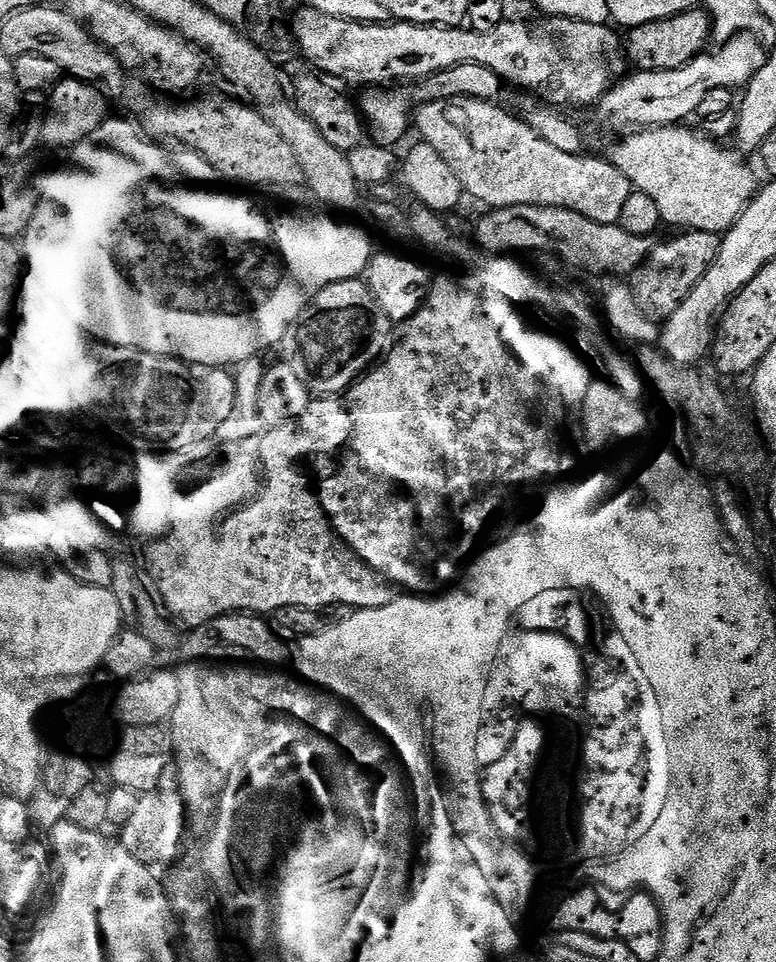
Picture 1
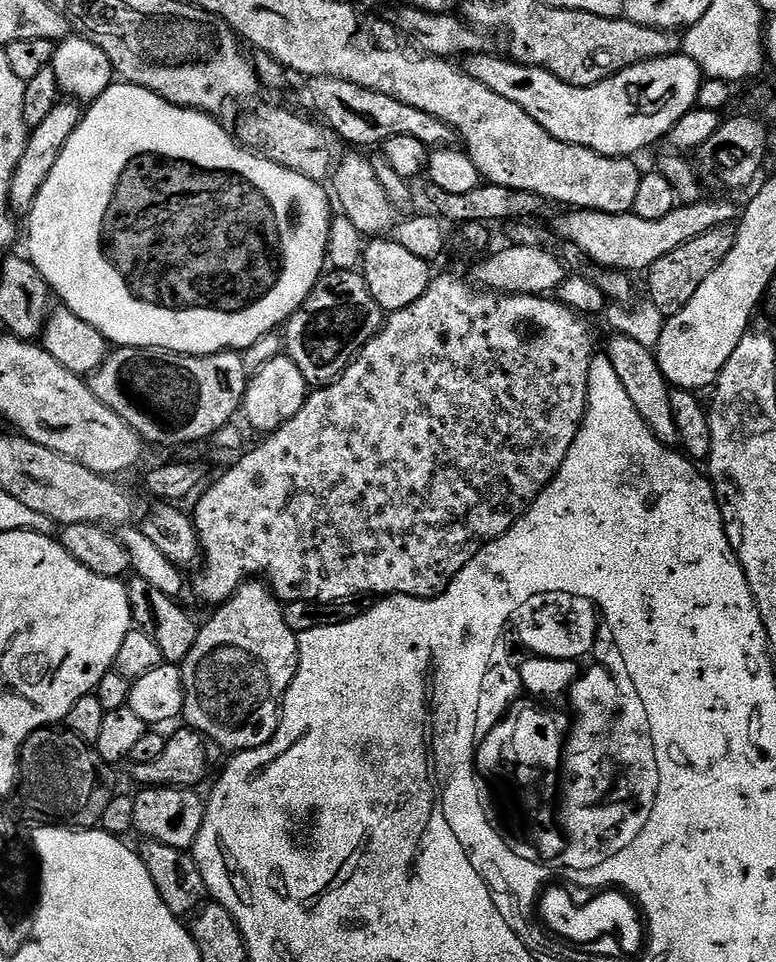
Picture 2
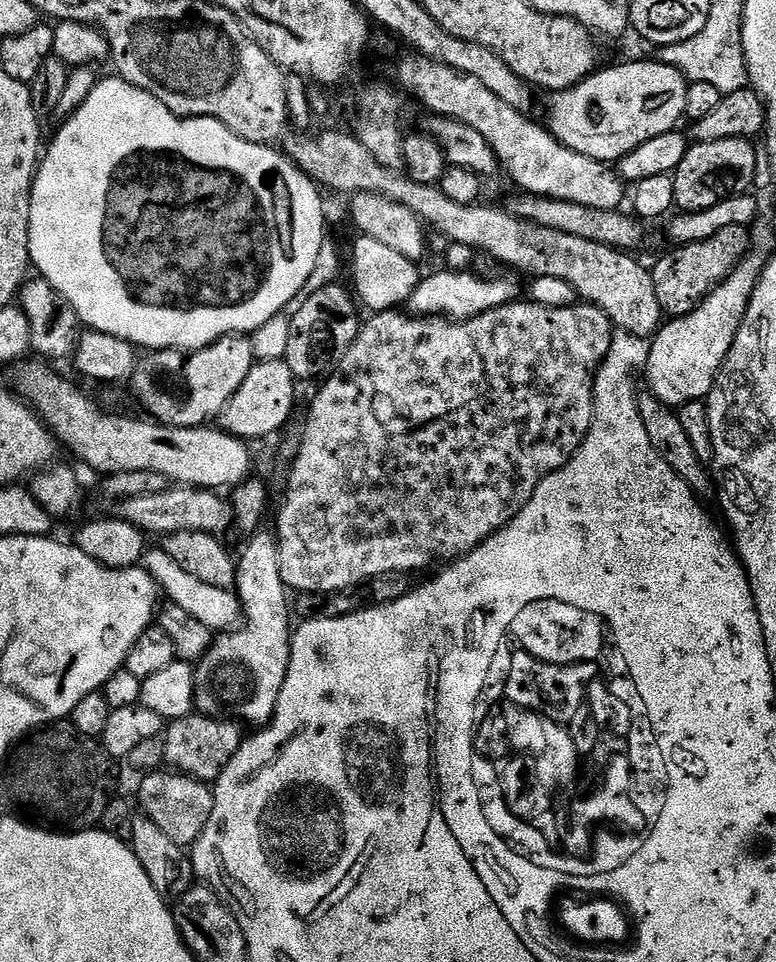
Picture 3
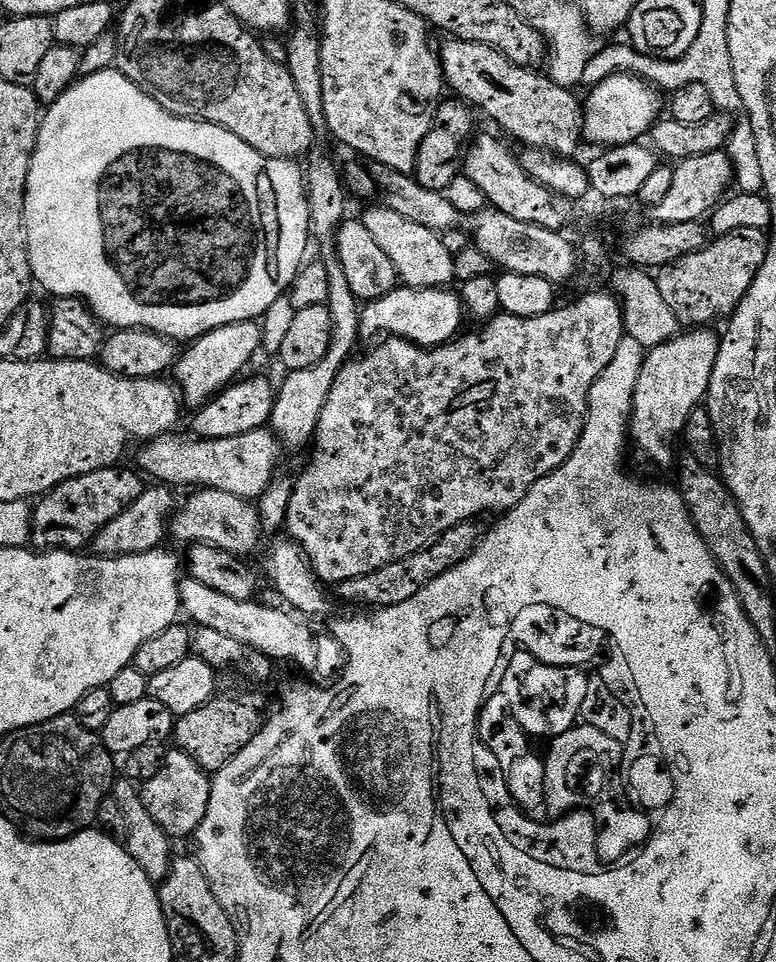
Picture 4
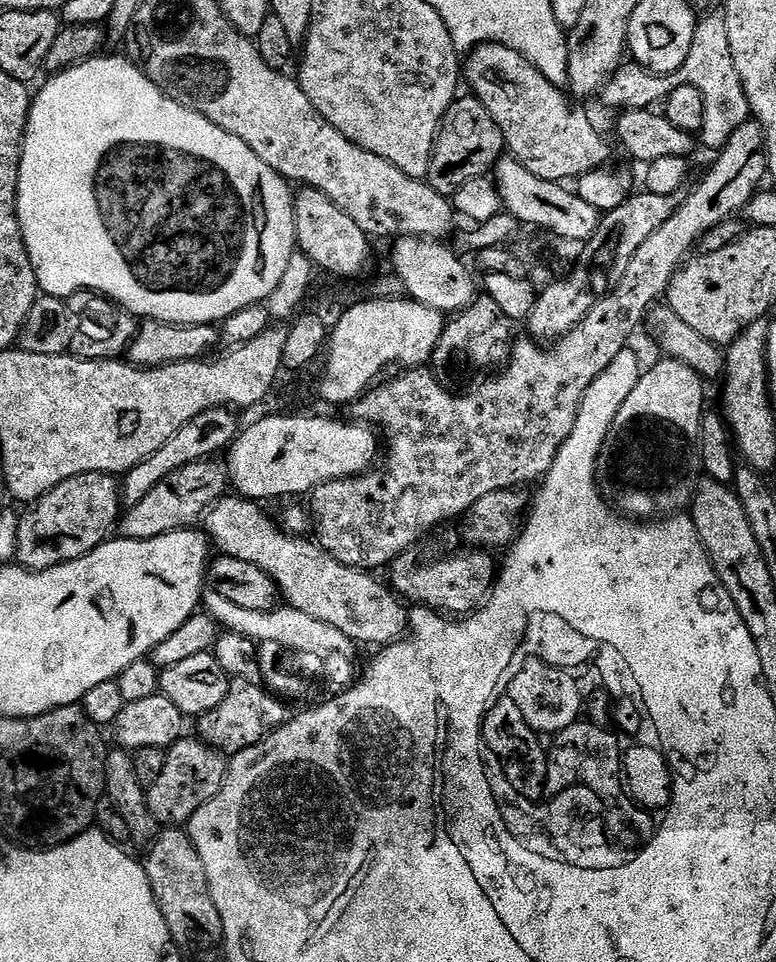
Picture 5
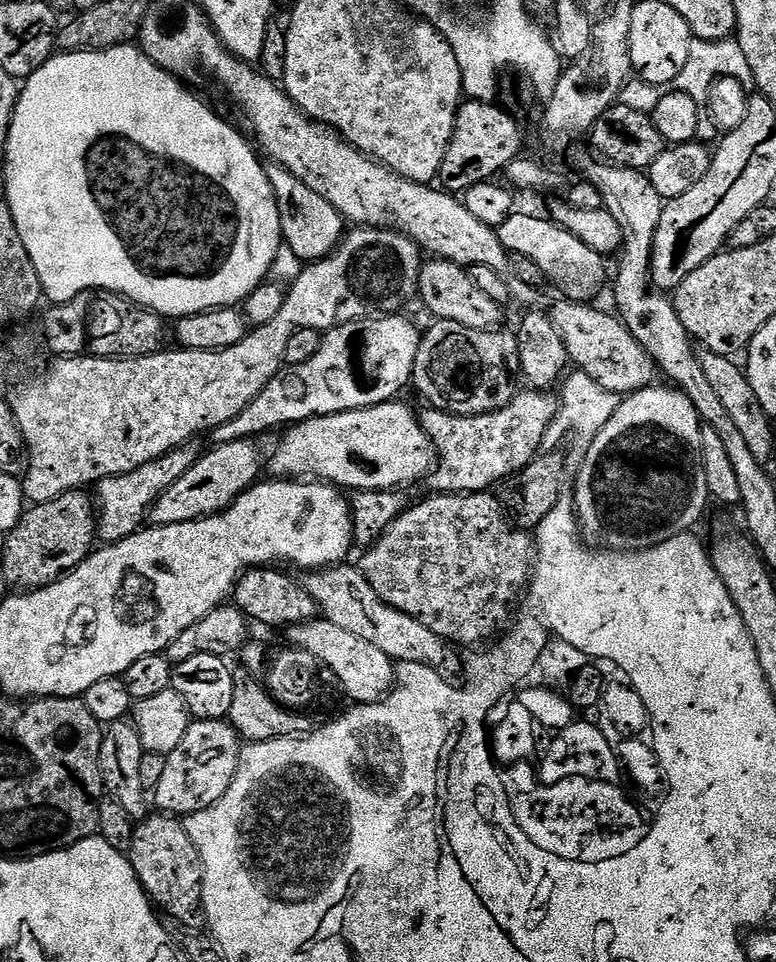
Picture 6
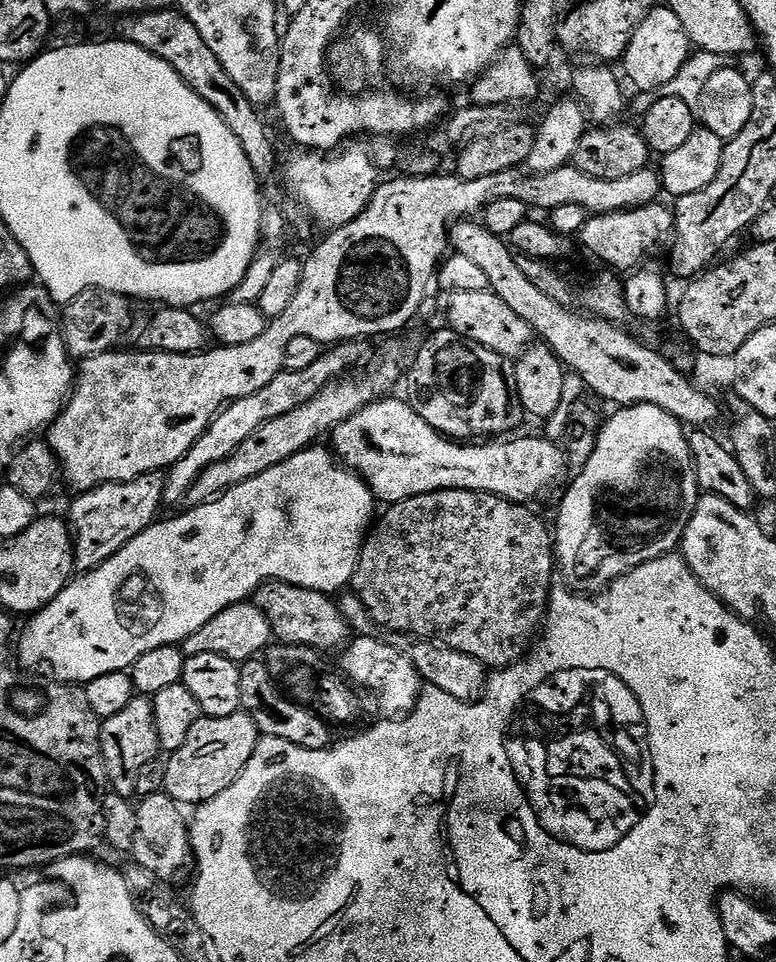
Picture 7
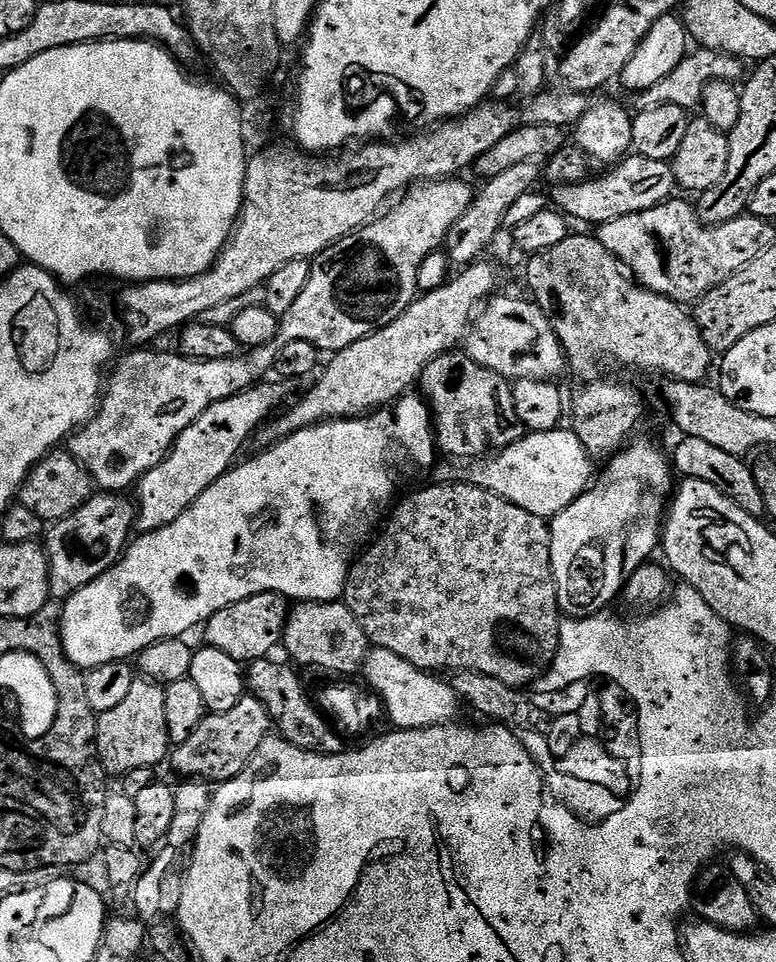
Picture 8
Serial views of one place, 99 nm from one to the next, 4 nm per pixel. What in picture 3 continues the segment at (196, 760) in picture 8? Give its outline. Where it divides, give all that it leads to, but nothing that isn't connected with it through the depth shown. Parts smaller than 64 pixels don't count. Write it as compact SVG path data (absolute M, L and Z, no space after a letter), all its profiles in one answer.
M161 770L149 772L143 777L140 784L139 811L154 826L159 826L162 834L168 835L172 841L181 846L195 844L197 838L206 830L206 822L210 822L210 810L214 810L213 789L195 780L192 776L183 776L175 770Z

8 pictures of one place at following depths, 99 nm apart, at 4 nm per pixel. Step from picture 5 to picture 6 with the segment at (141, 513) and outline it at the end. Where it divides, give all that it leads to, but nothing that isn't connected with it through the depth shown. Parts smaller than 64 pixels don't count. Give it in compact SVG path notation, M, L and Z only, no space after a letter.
M255 439L226 442L215 445L209 456L208 453L201 455L196 464L190 466L190 470L186 470L186 474L182 474L182 478L178 478L178 482L174 482L174 486L170 486L170 490L166 490L162 498L158 498L158 502L154 502L150 513L151 523L161 528L162 526L174 526L178 522L194 522L204 516L214 516L218 512L225 512L247 488L251 488L261 479L260 448L256 444L259 443Z

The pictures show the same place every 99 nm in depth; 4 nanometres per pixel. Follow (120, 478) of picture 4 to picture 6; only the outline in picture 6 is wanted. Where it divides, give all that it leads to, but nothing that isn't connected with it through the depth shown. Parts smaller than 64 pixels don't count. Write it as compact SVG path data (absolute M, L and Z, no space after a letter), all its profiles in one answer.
M87 491L67 492L45 504L32 504L3 541L6 582L16 590L44 588L77 568L97 540L98 508Z

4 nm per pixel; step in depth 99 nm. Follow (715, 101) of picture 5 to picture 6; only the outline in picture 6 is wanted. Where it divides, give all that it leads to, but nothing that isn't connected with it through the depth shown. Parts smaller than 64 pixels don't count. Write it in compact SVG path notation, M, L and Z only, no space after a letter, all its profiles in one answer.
M693 37L690 46L690 59L683 67L682 74L678 74L673 82L650 84L639 78L631 79L620 92L619 103L638 110L640 113L650 114L658 103L669 94L686 93L698 103L699 126L697 139L701 143L712 144L717 141L720 131L708 114L708 98L711 86L720 78L732 78L740 81L744 87L753 85L753 72L742 54L742 48L734 38L726 40L704 40Z

